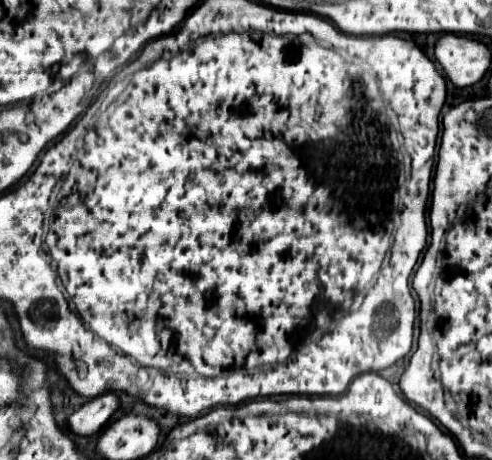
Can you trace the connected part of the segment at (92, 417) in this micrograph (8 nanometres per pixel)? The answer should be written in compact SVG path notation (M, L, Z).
M115 393L95 397L67 419L67 427L73 435L89 437L107 423L107 419L113 415L117 407L119 407L119 401Z

